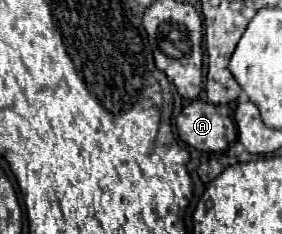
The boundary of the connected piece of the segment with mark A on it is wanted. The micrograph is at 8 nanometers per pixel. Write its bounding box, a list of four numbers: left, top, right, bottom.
[176,100,238,152]

